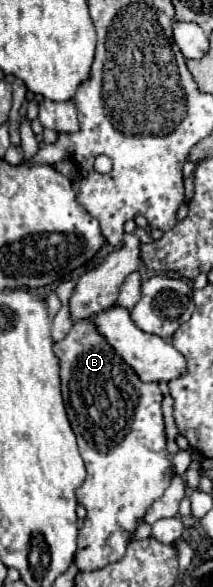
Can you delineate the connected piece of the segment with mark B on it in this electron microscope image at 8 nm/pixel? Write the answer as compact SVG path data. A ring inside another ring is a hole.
M91 319L75 321L73 327L71 327L71 331L69 331L69 335L67 335L63 341L59 341L59 343L53 345L53 351L55 351L55 355L57 355L59 363L61 363L61 391L63 391L63 401L65 401L67 417L69 417L69 421L71 421L73 433L77 435L77 445L79 445L81 457L83 457L85 467L87 467L87 479L85 479L85 483L77 489L77 501L87 509L87 517L85 517L83 529L79 531L75 565L77 565L79 571L95 571L95 569L101 569L101 567L105 567L105 565L109 565L109 563L115 563L115 561L123 559L123 555L125 555L125 551L127 551L127 545L131 543L133 531L143 523L143 517L145 517L147 507L151 507L151 503L157 501L157 499L165 493L165 489L169 487L169 483L171 483L171 479L173 479L173 475L175 475L173 469L171 469L171 467L173 467L173 465L171 465L173 455L171 455L171 453L167 451L167 447L165 447L165 431L163 431L163 415L161 415L161 399L163 399L163 395L161 395L157 383L143 383L143 381L135 375L135 371L133 371L127 363L123 363L123 359L111 349L111 345L95 331L95 325L91 323Z

